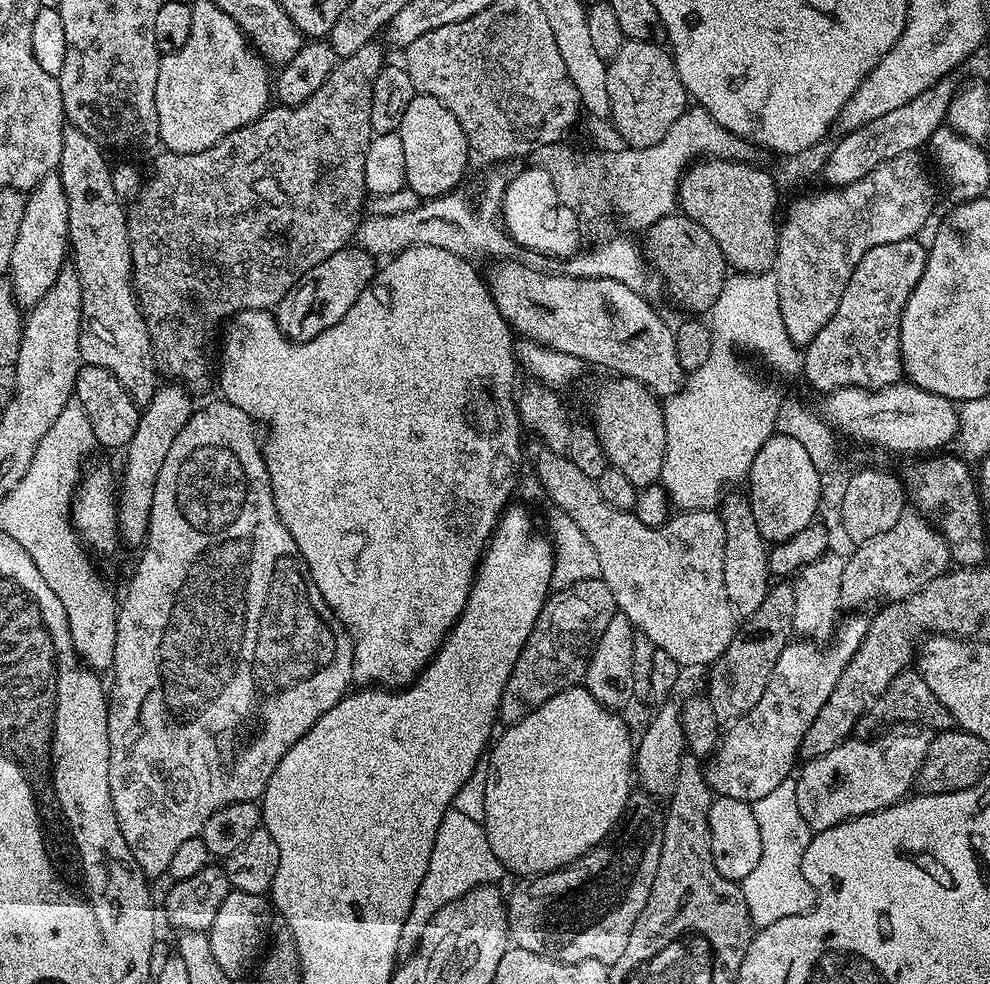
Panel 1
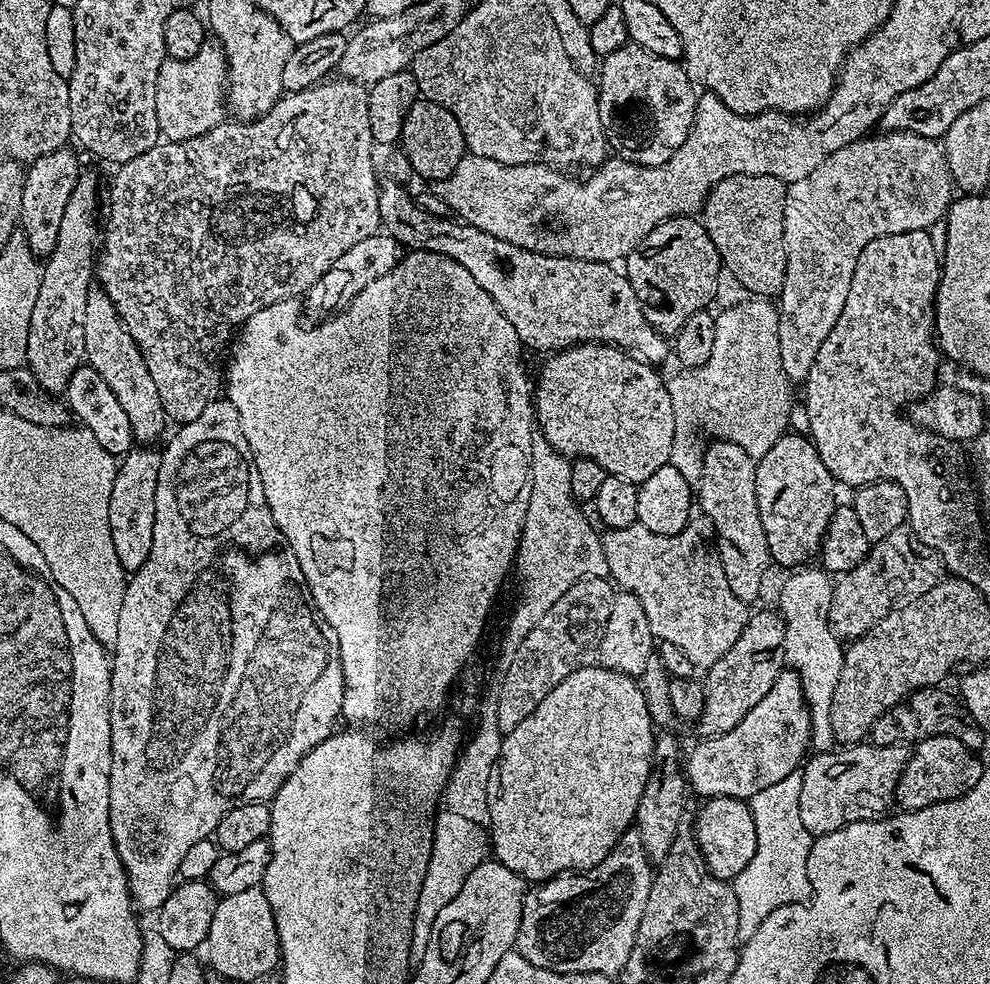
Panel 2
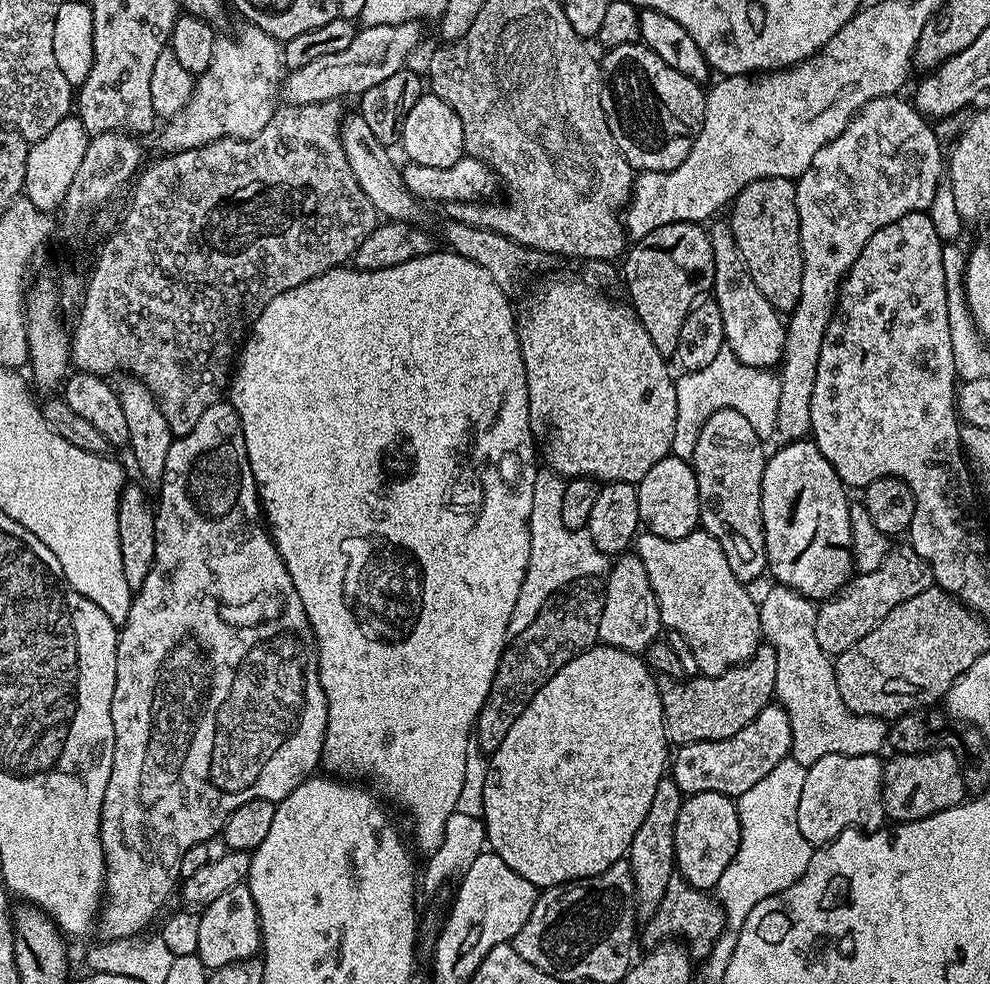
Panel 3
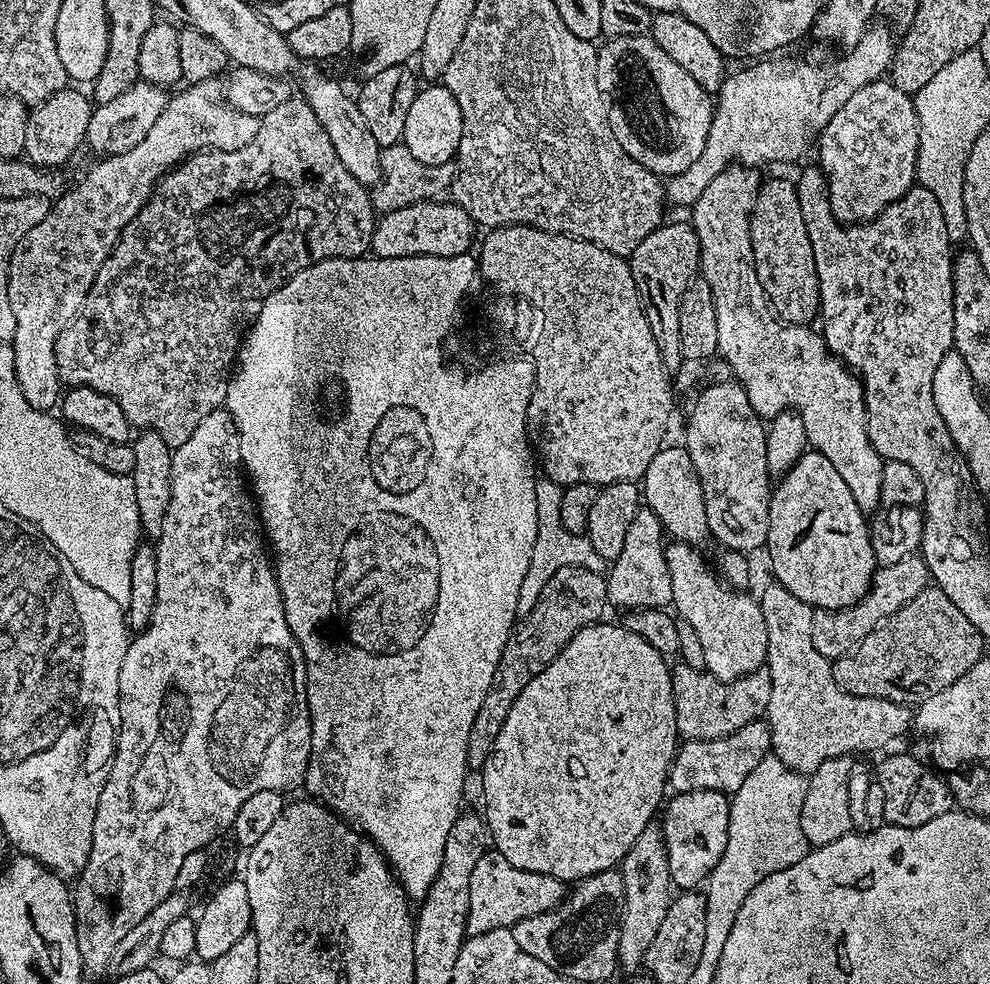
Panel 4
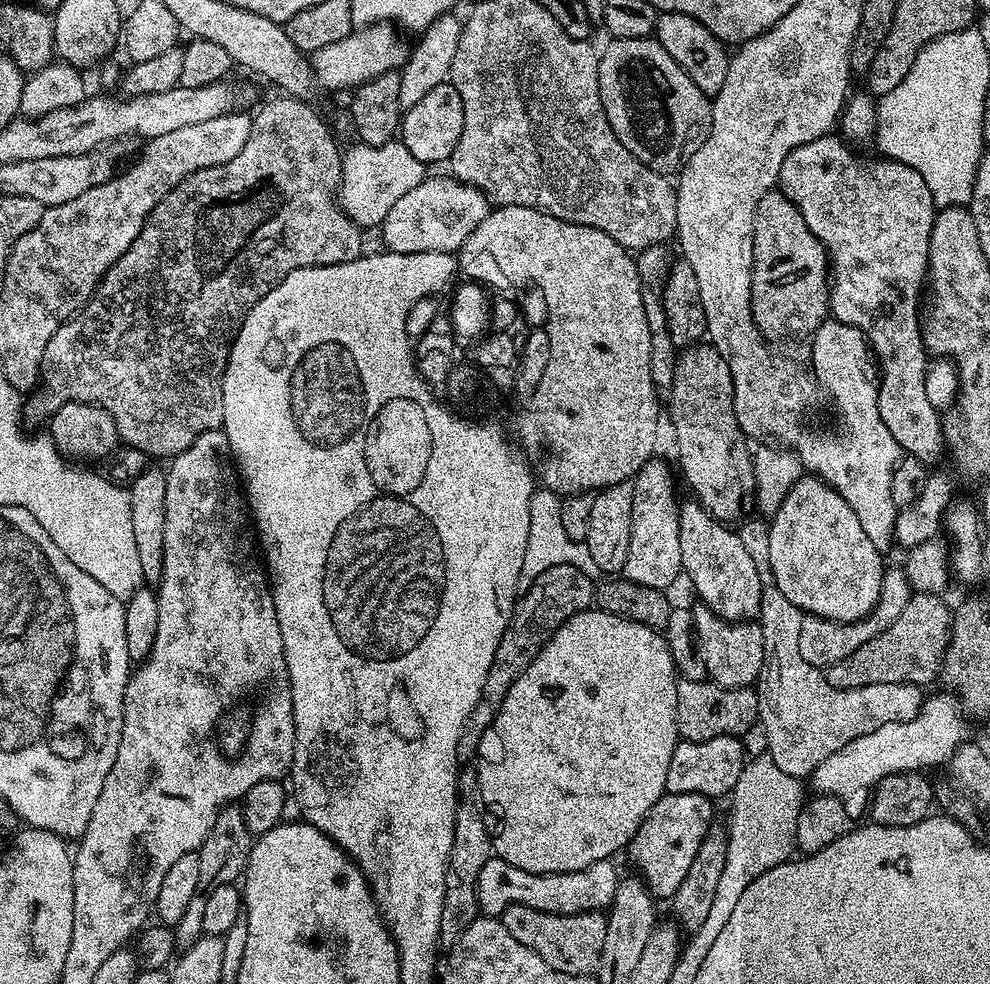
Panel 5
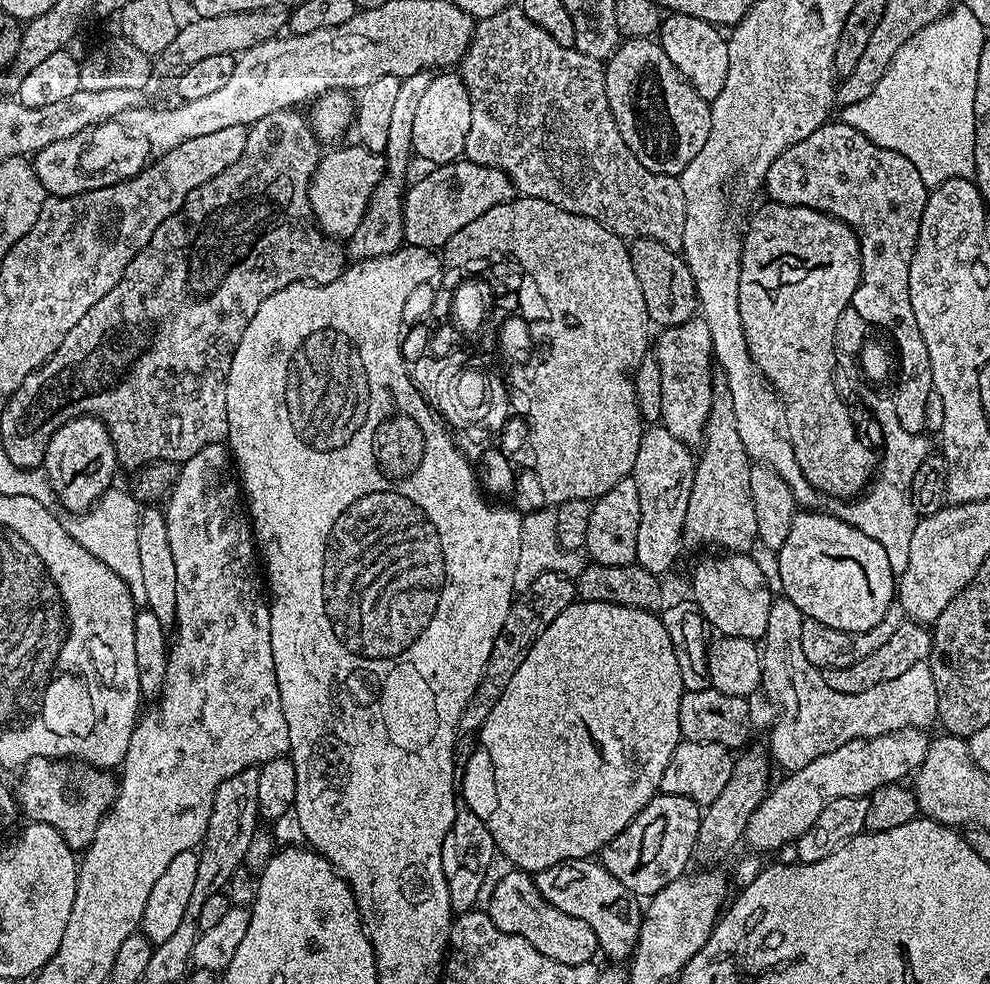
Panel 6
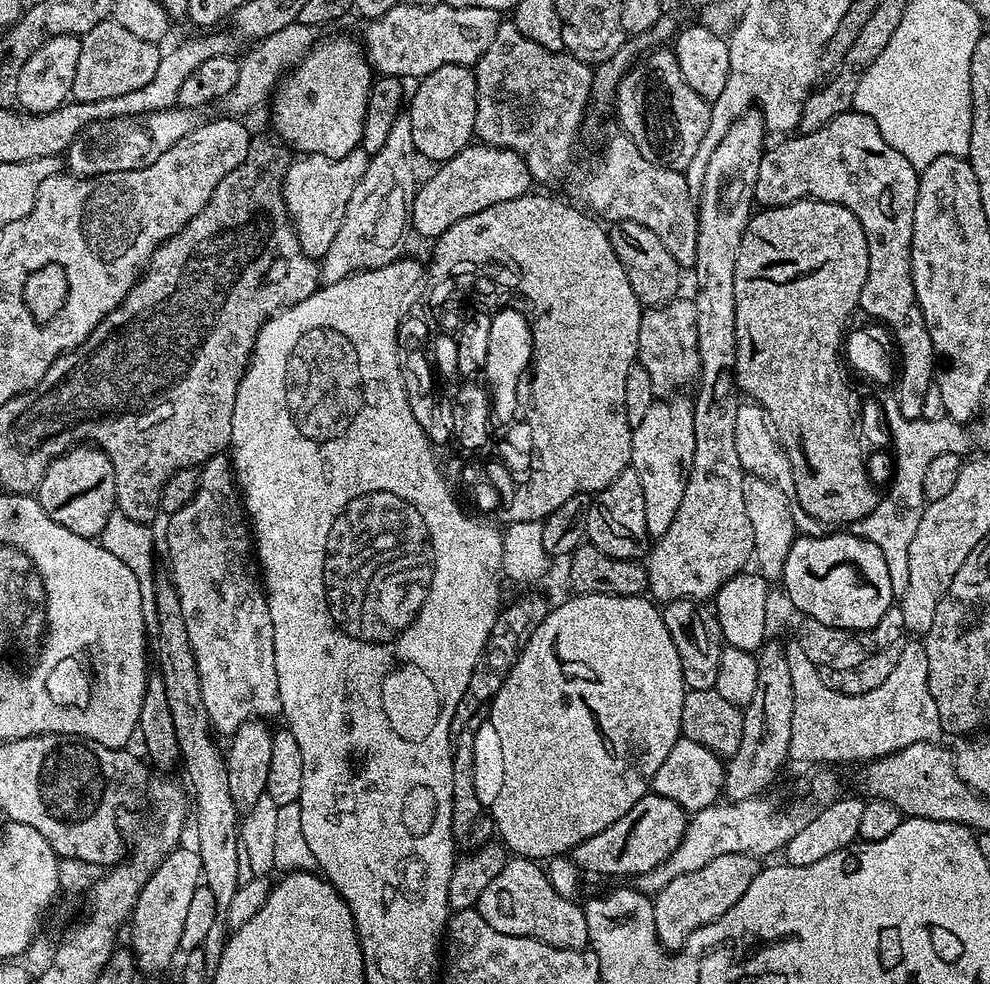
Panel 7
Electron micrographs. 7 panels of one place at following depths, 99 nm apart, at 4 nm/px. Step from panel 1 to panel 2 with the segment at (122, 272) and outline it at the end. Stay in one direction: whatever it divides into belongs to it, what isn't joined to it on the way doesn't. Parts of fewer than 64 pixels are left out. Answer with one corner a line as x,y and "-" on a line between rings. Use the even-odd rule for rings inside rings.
92,286
86,301
86,342
84,354
86,363
102,374
106,386
114,393
114,398
122,405
126,419
130,422
133,441
140,446
152,446
164,432
166,417
162,406
162,394
158,394
158,386
154,386
154,378
150,378
150,370
146,370
146,362
130,334
120,321
118,310
114,310
114,302
105,294
104,289

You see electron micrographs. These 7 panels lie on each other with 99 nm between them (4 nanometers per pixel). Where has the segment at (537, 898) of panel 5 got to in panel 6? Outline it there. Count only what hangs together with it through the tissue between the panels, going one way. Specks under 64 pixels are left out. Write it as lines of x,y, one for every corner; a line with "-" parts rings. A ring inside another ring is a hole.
589,858
558,862
558,866
535,873
534,879
542,898
546,898
550,906
558,906
562,914
582,918
582,922
594,930
599,951
612,959
609,961
624,962
631,957
640,933
642,904
630,890
626,890
626,886
622,886
622,882
618,882
618,878
614,878
614,874
607,872
595,859

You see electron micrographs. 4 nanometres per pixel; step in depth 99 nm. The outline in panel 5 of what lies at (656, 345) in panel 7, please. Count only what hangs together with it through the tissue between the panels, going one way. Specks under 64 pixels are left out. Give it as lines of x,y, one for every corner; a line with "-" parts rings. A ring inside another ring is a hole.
699,342
685,347
676,357
674,370
674,390
670,401
672,407
672,432
676,435
676,452
680,455
680,468
684,471
684,480
692,487
691,495
700,505
718,521
736,520
753,499
756,491
754,484
753,449
748,448
749,441
736,417
734,406
734,382
726,358
718,354
711,343

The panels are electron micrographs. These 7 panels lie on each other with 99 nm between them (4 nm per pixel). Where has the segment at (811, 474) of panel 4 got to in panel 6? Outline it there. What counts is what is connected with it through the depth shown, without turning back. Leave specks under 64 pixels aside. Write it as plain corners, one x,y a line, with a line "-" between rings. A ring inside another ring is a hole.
797,511
792,519
790,534
786,534
786,542
778,549
778,579
783,595
803,616
809,620
822,622
822,626
830,626
843,632
865,632
878,626
884,620
886,610
894,602
898,592
897,573
890,570
890,561
886,559
886,550
874,542
862,530
853,524
847,524
839,515
827,516
824,512

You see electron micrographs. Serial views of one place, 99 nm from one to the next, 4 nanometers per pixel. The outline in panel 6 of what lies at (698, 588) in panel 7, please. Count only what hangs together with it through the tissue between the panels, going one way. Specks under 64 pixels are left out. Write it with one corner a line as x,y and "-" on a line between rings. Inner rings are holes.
722,374
713,375
710,414
704,423
704,443
698,452
694,486
690,490
690,506
686,506
684,543
690,549
723,550
725,553
747,553
758,540
758,517
754,515
754,502
750,490
752,464
738,435
738,421
734,419
734,398
728,380

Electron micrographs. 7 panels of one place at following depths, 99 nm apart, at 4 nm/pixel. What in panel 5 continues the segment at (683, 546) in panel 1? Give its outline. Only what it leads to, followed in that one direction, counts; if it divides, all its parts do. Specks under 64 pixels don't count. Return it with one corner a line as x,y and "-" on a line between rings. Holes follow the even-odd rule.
696,602
691,605
696,641
706,662
708,679
723,688
751,688
764,671
764,639
759,623
723,620
707,605

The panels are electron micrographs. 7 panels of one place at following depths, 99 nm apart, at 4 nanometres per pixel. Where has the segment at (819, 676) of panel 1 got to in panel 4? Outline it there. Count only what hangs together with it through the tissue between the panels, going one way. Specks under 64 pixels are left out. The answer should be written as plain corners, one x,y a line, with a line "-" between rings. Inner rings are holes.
763,719
750,722
750,726
742,726
734,734
726,738
713,740
684,740
676,749
676,757
672,760
672,768
668,772
668,782
673,793
690,790
718,790
731,794
750,778
754,766
769,755
772,746
772,735

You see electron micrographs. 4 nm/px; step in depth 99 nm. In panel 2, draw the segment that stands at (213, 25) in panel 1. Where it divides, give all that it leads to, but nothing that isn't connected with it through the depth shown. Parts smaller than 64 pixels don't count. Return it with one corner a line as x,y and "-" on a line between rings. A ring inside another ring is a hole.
201,54
189,60
165,59
158,70
158,86
156,87
156,109
158,110
158,126
161,137
165,141
189,140
206,134
214,126
226,120
226,80
223,75
212,76
212,60
207,54

